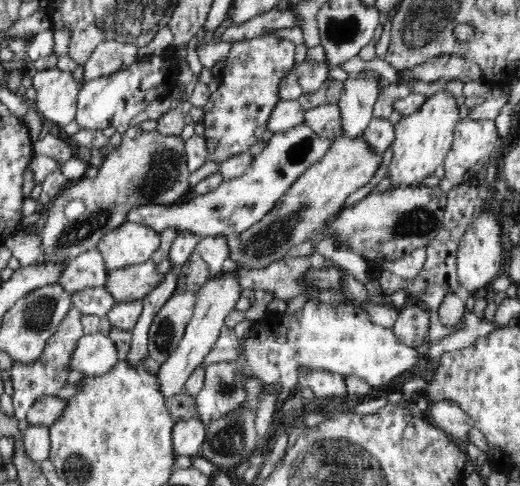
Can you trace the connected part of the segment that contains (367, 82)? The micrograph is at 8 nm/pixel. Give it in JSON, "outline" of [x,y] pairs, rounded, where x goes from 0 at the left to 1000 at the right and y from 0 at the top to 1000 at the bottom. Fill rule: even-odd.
{"outline":[[[694,146],[662,167],[650,218],[656,235],[658,276],[673,284],[694,280],[717,241],[729,195],[731,160],[717,146]]]}

